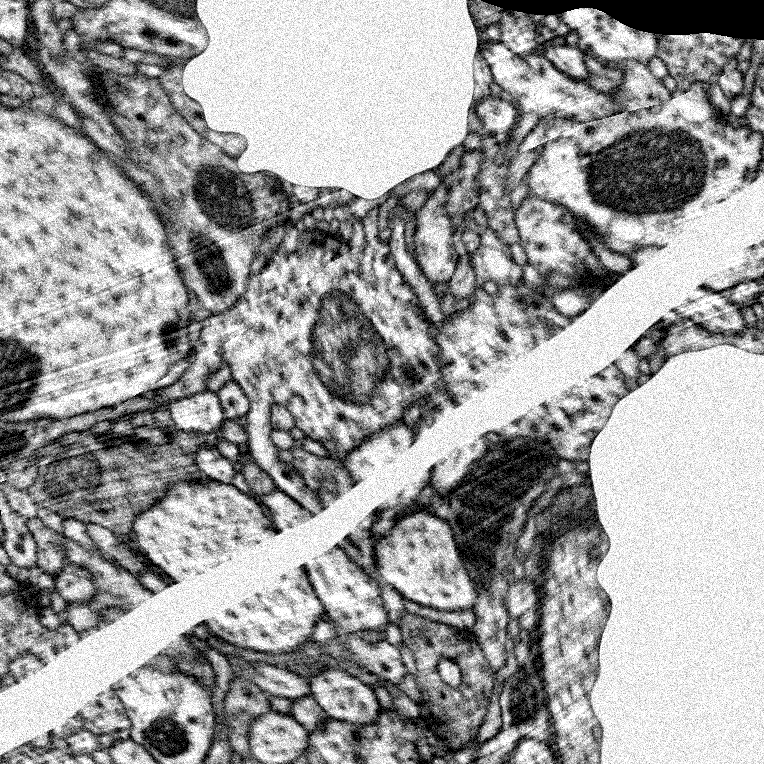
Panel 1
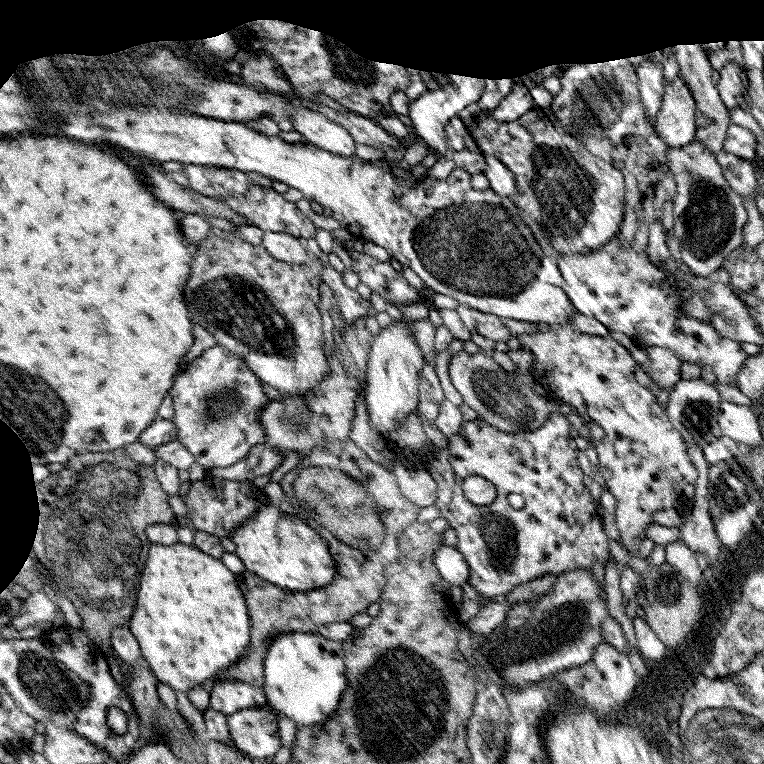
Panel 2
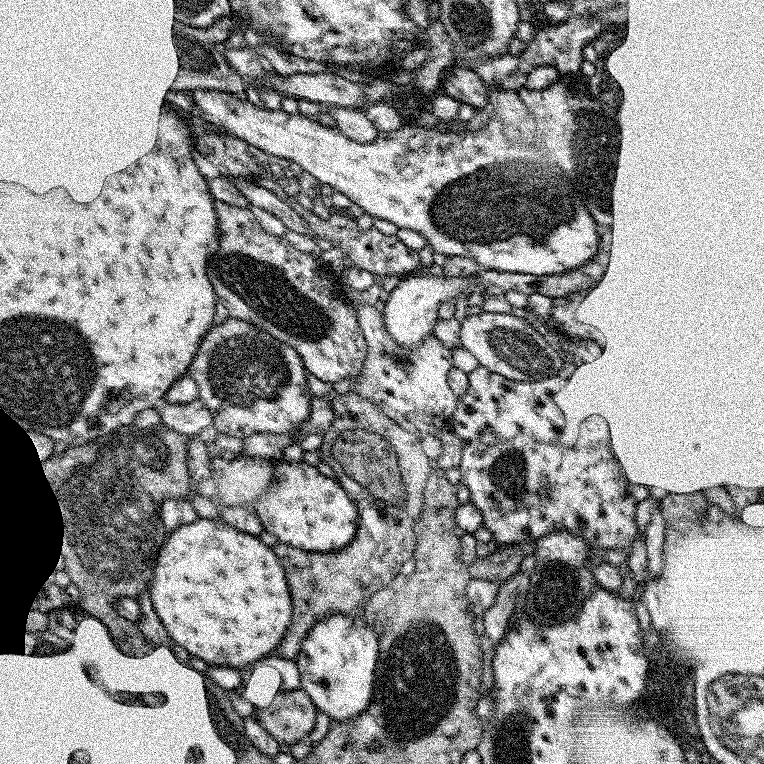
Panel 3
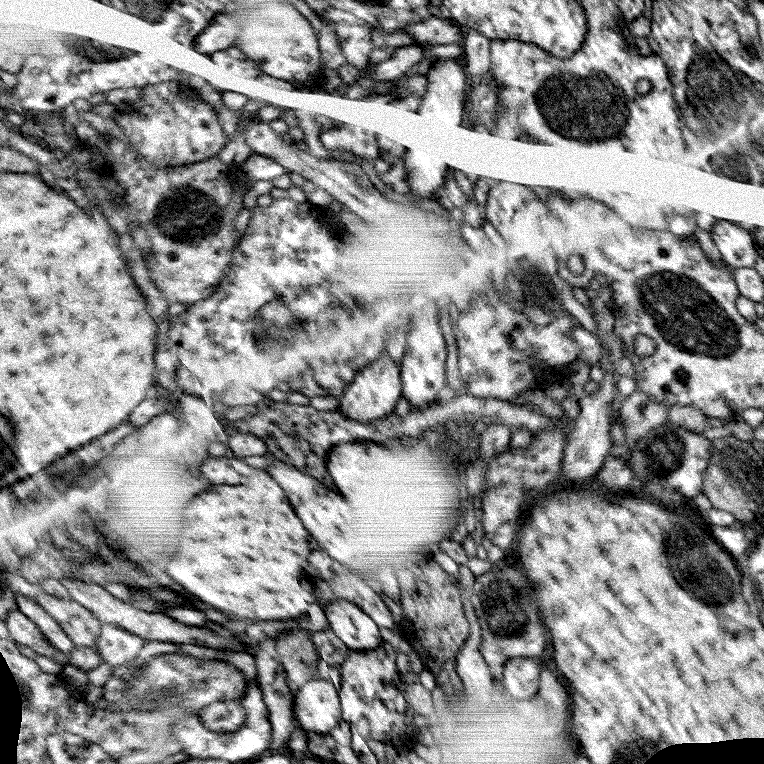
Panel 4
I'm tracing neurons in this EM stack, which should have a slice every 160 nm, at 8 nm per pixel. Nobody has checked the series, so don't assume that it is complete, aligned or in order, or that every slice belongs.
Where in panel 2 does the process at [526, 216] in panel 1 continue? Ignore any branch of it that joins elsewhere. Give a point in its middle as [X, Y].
[645, 468]

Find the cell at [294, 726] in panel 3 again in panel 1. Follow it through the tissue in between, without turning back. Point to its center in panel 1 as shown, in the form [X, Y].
[345, 697]

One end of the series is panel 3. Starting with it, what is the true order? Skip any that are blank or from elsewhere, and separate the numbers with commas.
3, 2, 4, 1

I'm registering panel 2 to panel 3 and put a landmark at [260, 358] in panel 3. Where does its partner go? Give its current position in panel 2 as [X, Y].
[242, 389]

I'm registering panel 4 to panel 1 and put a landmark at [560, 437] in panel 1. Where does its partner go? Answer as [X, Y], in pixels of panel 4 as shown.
[511, 378]

